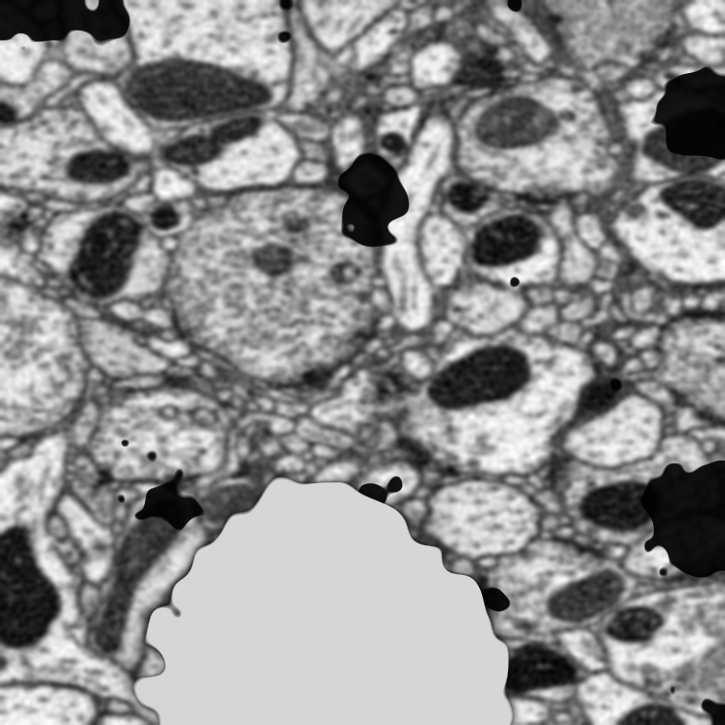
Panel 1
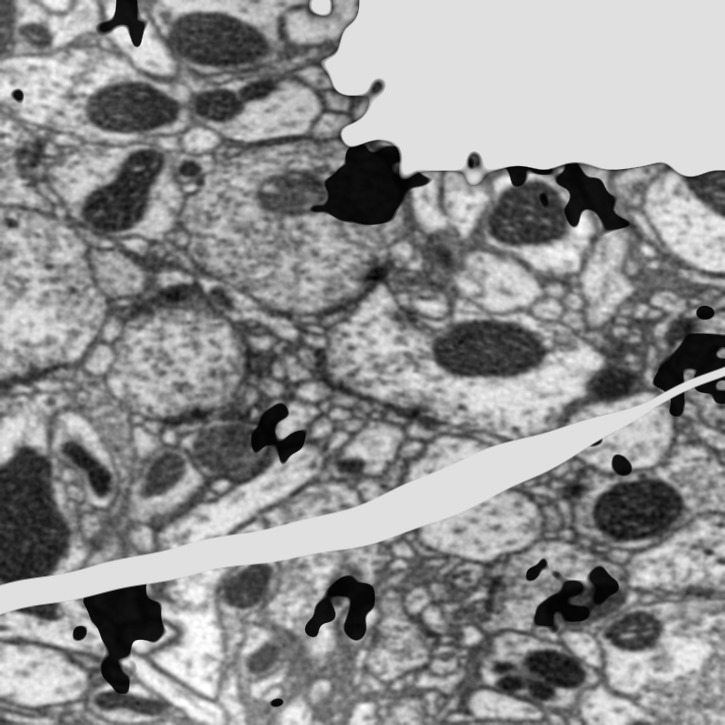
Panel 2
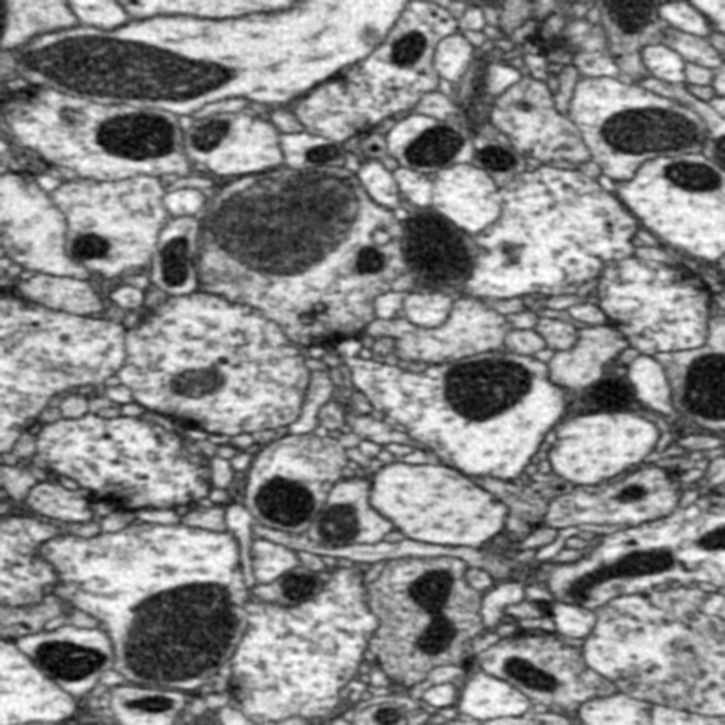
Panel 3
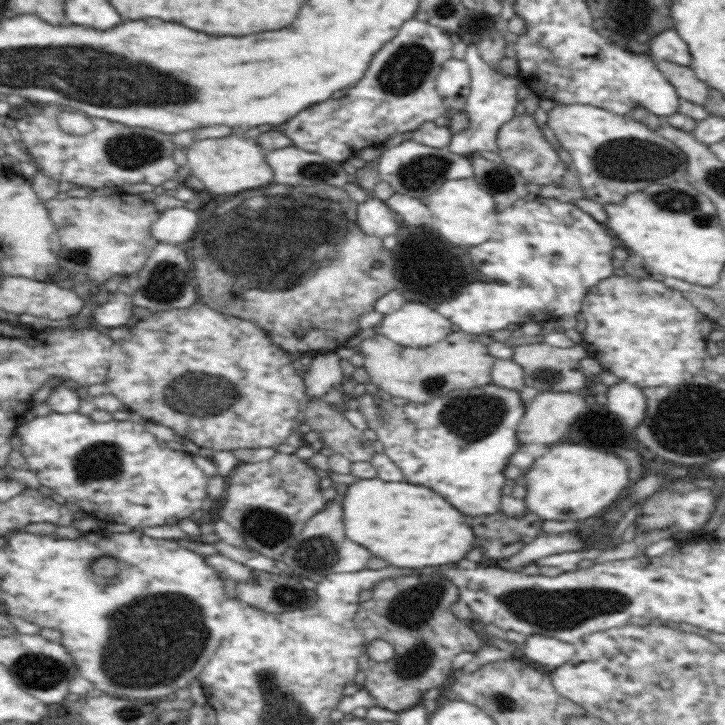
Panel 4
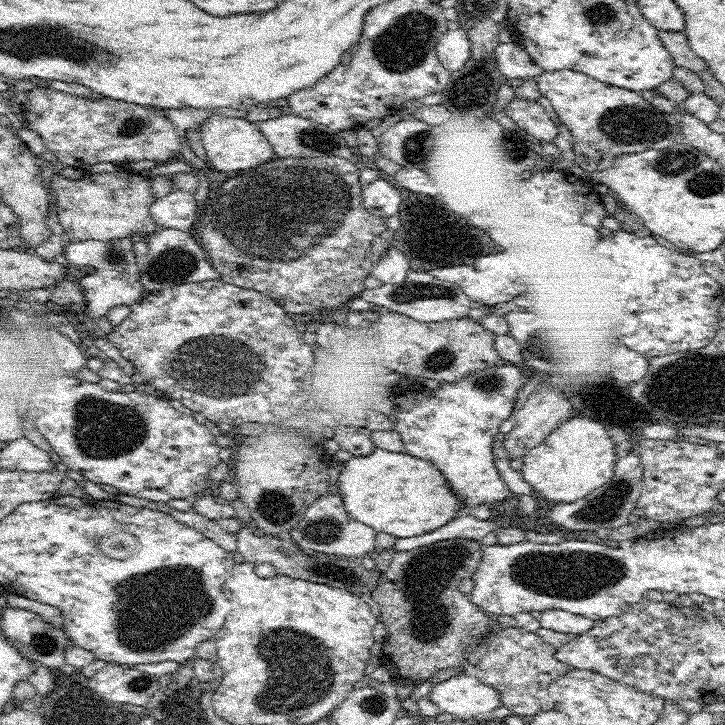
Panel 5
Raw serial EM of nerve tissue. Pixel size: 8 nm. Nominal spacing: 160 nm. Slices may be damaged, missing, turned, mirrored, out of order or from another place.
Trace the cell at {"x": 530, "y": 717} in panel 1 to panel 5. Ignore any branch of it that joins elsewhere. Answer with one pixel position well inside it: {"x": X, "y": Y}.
{"x": 464, "y": 698}

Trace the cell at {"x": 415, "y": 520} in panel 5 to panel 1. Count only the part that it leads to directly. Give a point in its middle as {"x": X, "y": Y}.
{"x": 473, "y": 520}

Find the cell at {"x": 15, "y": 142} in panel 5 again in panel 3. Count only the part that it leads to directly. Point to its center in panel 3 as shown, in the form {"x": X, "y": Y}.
{"x": 22, "y": 219}

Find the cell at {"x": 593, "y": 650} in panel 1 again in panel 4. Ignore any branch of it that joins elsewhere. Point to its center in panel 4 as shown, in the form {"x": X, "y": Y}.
{"x": 548, "y": 651}

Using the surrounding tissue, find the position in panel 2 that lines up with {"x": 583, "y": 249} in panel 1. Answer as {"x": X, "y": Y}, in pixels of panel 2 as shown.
{"x": 611, "y": 236}

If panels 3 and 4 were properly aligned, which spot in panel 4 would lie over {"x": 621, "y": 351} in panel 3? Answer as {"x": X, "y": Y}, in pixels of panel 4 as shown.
{"x": 608, "y": 383}

